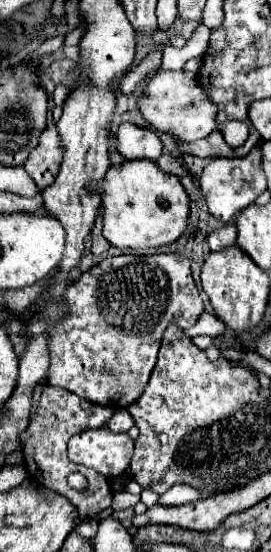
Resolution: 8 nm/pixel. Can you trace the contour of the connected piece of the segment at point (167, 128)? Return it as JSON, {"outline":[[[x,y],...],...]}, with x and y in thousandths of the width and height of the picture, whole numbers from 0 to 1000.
{"outline":[[[590,127],[531,159],[531,170],[517,178],[517,199],[576,236],[664,257],[716,257],[760,250],[775,239],[797,236],[804,196],[782,181],[768,181],[768,174],[753,174],[753,159],[738,159],[738,149],[708,130]]]}

